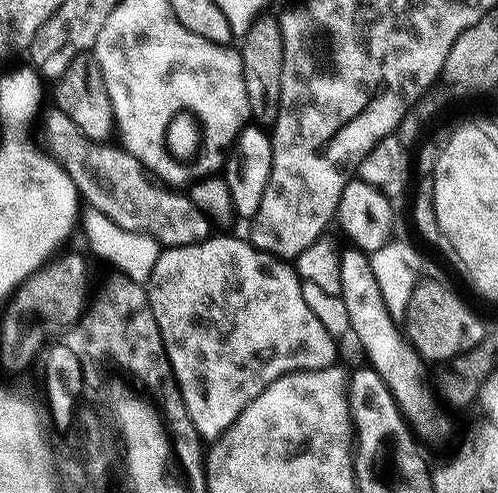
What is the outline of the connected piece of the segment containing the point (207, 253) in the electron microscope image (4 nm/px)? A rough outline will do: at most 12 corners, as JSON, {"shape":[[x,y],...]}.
{"shape":[[166,247],[145,284],[189,420],[337,362],[294,265]]}

